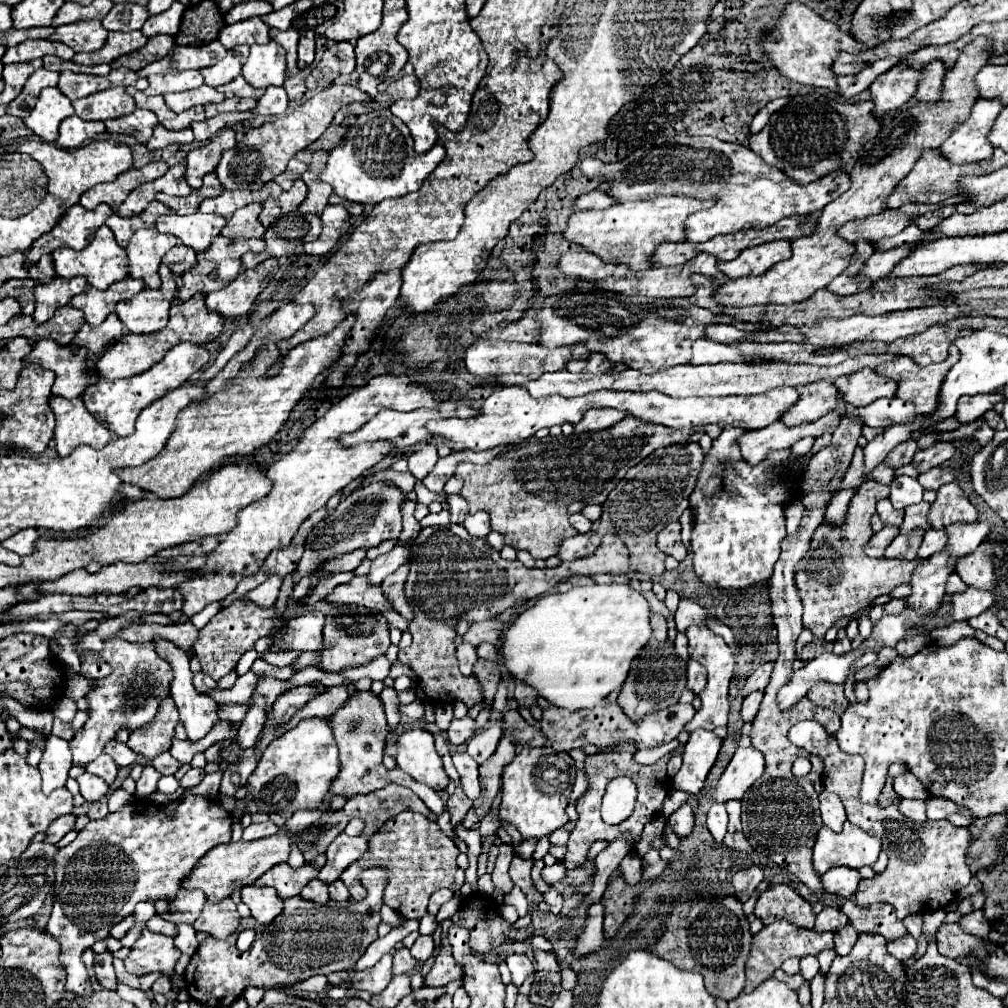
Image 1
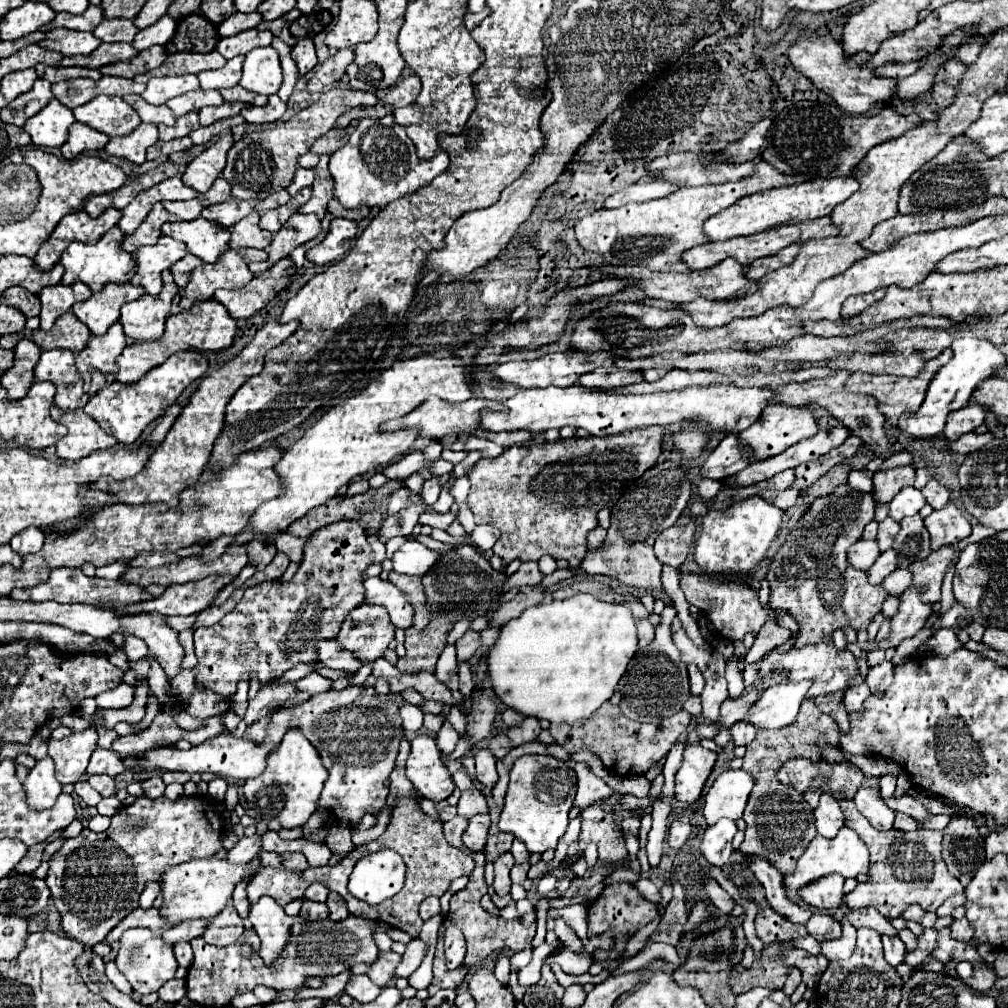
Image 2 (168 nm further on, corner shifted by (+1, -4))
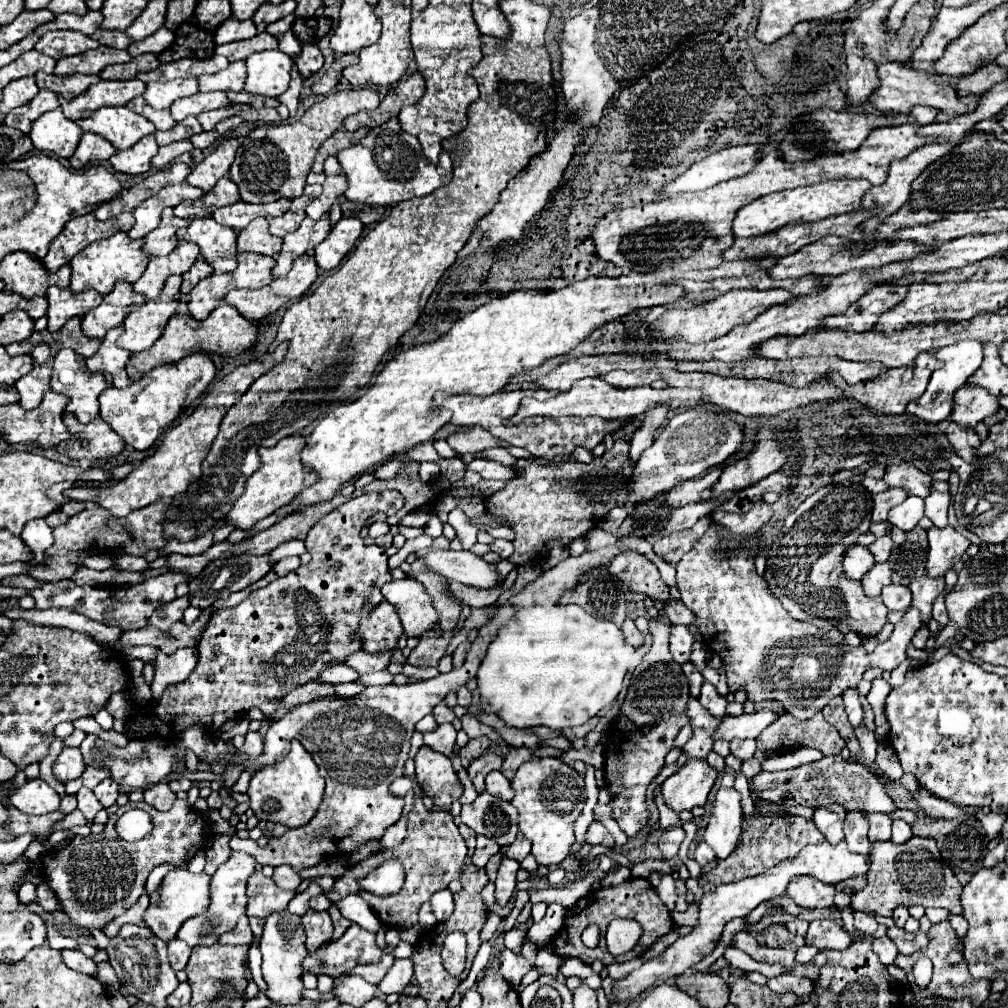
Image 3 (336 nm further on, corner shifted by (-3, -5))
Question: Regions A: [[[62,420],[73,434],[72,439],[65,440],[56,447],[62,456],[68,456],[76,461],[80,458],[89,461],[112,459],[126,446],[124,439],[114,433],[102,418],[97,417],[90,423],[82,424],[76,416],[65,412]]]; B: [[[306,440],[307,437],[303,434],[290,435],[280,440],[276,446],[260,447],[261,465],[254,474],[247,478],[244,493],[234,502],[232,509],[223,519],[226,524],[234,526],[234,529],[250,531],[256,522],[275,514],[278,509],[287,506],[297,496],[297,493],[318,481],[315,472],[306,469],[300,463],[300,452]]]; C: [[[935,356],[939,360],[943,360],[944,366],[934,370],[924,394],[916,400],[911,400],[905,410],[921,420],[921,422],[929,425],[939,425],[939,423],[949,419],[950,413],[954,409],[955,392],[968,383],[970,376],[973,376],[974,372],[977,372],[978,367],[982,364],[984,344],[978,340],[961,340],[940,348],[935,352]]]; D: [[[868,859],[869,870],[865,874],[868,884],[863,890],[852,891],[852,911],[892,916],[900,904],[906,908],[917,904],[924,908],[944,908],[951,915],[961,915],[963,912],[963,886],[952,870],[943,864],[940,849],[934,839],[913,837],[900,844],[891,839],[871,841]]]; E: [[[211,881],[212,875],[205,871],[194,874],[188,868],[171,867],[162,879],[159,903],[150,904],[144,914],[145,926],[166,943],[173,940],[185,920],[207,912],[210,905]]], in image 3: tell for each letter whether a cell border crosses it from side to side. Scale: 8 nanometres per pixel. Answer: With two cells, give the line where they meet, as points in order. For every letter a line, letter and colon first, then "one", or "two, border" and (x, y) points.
A: one
B: one
C: one
D: one
E: one

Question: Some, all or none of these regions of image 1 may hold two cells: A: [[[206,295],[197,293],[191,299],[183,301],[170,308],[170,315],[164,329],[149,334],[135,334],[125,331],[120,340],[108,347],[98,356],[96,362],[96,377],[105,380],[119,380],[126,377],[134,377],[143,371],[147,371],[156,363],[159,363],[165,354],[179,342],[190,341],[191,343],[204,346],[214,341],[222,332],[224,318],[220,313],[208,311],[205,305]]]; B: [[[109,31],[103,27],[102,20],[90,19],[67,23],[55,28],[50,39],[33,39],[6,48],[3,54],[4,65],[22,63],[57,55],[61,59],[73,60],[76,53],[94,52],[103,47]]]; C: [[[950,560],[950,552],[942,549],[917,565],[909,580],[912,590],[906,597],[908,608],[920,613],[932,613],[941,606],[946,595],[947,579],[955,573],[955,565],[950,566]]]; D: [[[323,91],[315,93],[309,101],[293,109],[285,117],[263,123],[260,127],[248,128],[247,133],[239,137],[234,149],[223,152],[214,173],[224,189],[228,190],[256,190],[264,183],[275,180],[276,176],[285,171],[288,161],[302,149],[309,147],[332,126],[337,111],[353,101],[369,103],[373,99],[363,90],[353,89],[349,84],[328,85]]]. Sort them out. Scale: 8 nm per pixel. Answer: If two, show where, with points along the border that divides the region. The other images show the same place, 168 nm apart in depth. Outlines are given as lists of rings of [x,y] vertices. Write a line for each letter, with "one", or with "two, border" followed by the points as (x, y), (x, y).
A: one
B: two, border (49, 39), (63, 42), (76, 52)
C: one
D: one

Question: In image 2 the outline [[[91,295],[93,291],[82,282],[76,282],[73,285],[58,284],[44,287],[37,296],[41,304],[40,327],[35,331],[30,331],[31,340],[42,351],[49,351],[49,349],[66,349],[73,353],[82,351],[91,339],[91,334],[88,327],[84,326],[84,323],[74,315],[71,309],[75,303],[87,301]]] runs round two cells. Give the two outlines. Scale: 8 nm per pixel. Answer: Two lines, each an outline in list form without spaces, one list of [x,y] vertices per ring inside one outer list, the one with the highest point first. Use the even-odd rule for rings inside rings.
[[[76,282],[73,285],[58,284],[44,287],[37,296],[41,304],[39,329],[50,331],[54,322],[62,314],[70,311],[75,303],[87,301],[91,295],[93,291],[82,282]]]
[[[72,310],[62,314],[50,331],[38,328],[30,331],[29,336],[42,351],[66,349],[73,353],[82,351],[91,339],[88,327],[84,326]]]

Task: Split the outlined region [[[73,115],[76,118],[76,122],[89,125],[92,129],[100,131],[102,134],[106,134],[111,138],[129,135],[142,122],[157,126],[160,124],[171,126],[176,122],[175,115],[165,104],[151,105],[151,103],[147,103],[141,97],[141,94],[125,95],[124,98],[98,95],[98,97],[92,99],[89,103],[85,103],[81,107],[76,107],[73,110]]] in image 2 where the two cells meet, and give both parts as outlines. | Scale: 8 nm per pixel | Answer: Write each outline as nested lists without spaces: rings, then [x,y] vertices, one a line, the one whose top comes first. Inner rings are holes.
[[[141,94],[125,95],[124,101],[134,109],[135,113],[138,113],[143,123],[171,126],[176,122],[175,115],[165,104],[151,105],[141,97]]]
[[[98,95],[89,103],[73,110],[76,122],[89,125],[108,137],[123,137],[141,125],[138,113],[121,97]]]

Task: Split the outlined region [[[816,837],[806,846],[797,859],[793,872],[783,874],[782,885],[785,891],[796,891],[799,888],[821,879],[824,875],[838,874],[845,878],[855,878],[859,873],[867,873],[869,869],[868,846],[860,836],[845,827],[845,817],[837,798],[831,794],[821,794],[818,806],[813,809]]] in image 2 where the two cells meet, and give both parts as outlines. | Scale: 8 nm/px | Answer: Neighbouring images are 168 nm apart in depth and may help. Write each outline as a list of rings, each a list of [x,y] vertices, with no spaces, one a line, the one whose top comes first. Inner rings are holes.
[[[821,794],[818,806],[813,809],[815,827],[818,835],[834,839],[845,826],[845,817],[837,798],[831,794]]]
[[[842,827],[834,839],[816,834],[816,837],[810,841],[800,858],[797,859],[793,872],[783,874],[782,885],[785,891],[796,891],[813,883],[816,879],[821,879],[824,875],[838,874],[845,878],[855,878],[859,873],[867,873],[869,858],[868,846],[849,827]]]

